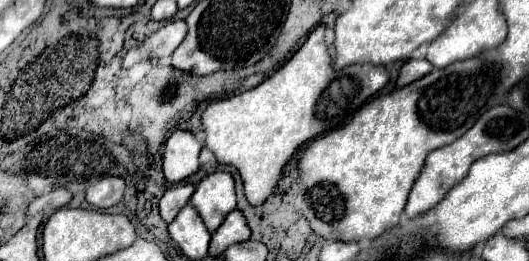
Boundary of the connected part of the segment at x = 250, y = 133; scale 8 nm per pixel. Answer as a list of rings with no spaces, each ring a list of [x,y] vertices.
[[[318,25],[308,35],[304,45],[274,75],[270,75],[258,87],[228,99],[212,101],[202,113],[206,147],[216,155],[218,163],[226,163],[238,169],[246,187],[246,199],[254,207],[262,205],[276,191],[284,175],[284,167],[304,143],[308,143],[310,139],[318,137],[324,131],[344,125],[366,103],[366,99],[374,97],[388,83],[388,73],[384,67],[352,65],[346,71],[334,71],[324,43],[324,29],[326,29],[324,25]]]

